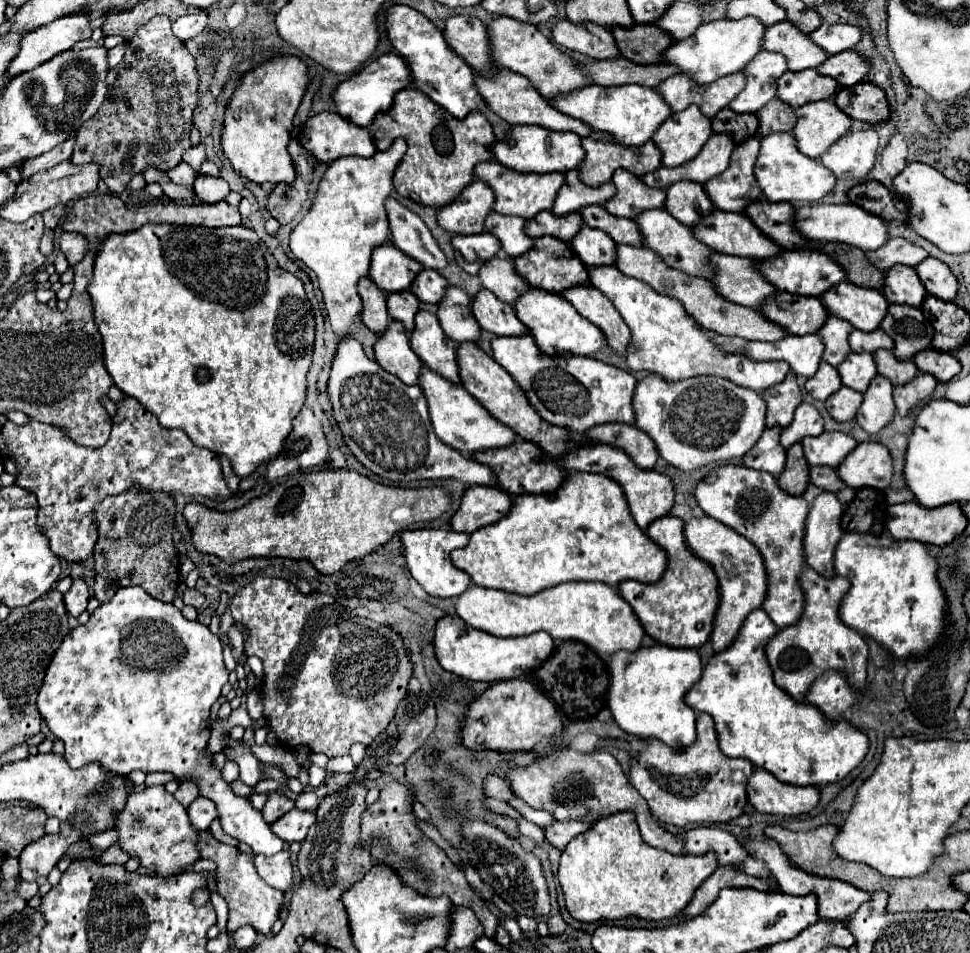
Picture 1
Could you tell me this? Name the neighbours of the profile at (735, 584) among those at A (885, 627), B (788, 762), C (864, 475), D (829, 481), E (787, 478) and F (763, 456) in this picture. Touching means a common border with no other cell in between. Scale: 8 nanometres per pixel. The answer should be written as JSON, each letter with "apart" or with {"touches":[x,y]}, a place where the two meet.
{"A":"apart","B":{"touches":[739,629]},"C":"apart","D":"apart","E":"apart","F":"apart"}

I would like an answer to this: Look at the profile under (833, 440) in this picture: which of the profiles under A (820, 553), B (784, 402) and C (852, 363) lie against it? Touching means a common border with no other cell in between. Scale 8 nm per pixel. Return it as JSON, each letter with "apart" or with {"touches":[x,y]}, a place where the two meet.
{"A":"apart","B":"apart","C":"apart"}

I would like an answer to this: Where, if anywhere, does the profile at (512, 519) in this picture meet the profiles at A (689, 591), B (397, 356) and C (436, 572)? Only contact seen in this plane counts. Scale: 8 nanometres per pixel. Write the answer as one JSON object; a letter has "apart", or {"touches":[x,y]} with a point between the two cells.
{"A":{"touches":[665,566]},"B":"apart","C":{"touches":[455,564]}}

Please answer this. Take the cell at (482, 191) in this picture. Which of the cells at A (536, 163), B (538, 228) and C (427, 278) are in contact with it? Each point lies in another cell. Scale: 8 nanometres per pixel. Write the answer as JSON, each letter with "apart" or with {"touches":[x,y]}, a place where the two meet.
{"A":"apart","B":"apart","C":"apart"}

